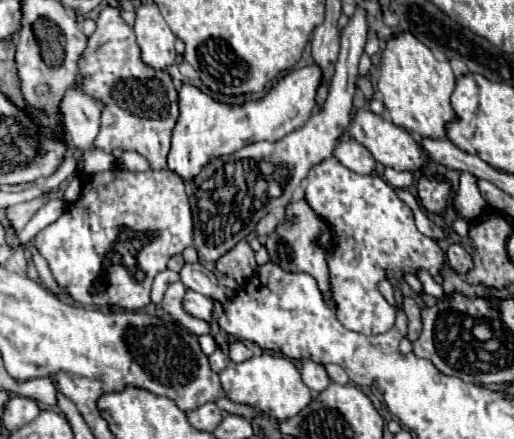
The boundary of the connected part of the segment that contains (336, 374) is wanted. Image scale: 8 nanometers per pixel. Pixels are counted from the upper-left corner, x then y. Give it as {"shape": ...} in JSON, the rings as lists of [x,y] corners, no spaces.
{"shape":[[[326,364],[326,370],[328,370],[328,376],[330,376],[334,382],[338,382],[338,384],[348,384],[348,382],[350,382],[350,378],[348,378],[348,374],[344,372],[342,366],[338,366],[338,364]]]}

